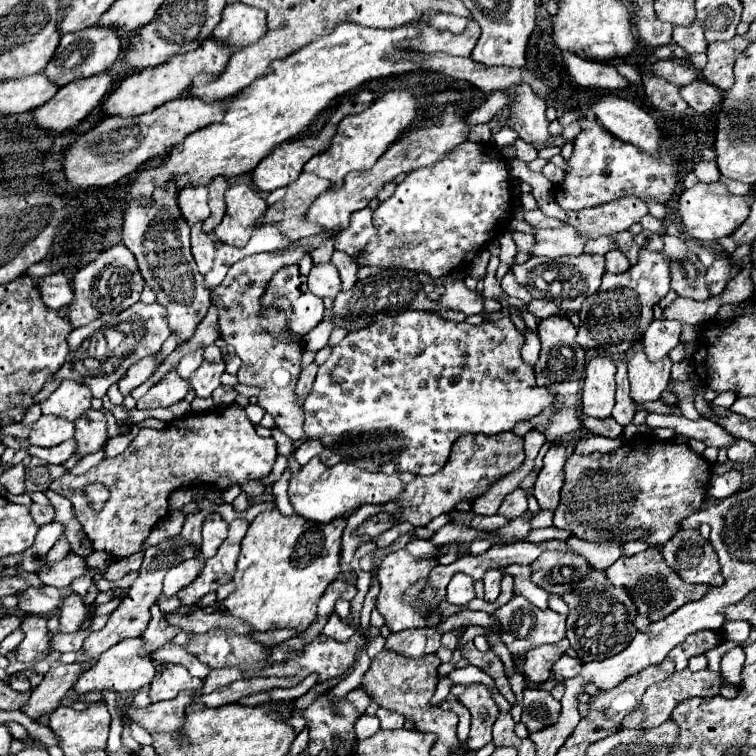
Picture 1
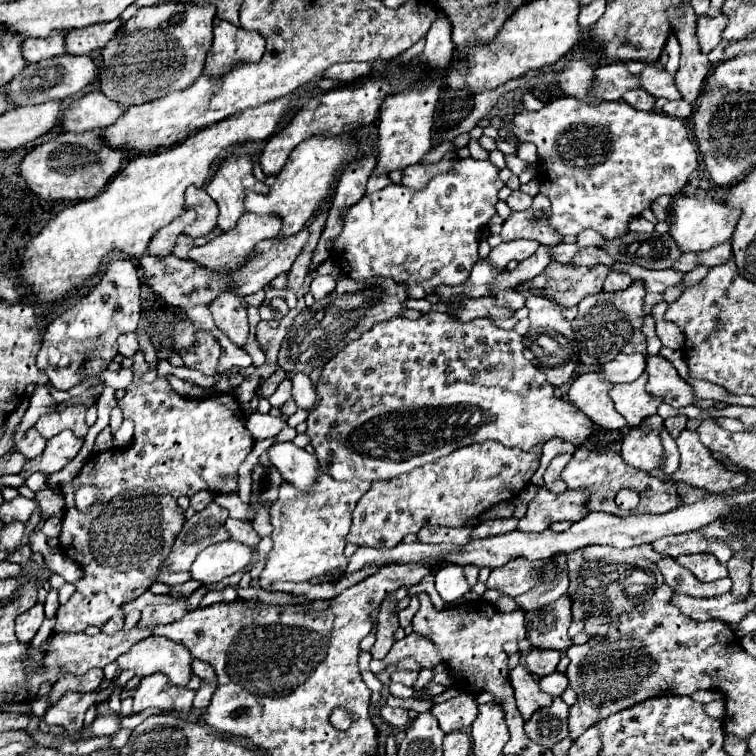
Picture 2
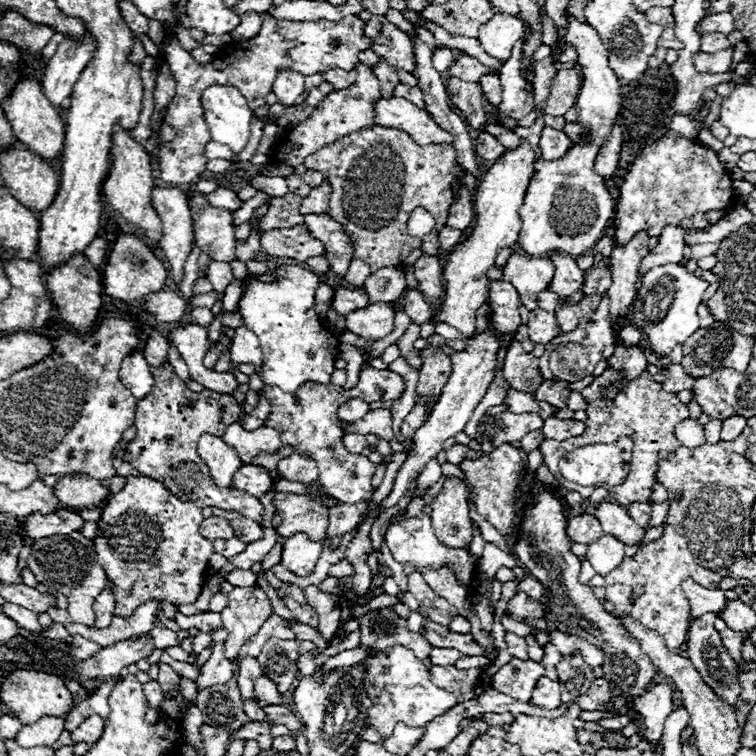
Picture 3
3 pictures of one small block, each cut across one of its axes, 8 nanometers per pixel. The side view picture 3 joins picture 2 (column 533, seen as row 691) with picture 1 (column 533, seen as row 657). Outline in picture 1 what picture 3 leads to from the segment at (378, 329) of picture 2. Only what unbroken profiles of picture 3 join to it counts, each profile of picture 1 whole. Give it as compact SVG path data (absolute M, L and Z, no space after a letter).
M402 312L402 314L394 314L394 316L386 316L386 322L374 322L372 326L358 330L358 332L350 332L338 346L332 348L330 358L318 368L314 386L308 394L308 398L304 400L304 410L306 410L306 420L304 420L304 432L306 438L318 438L324 446L320 460L326 466L334 466L338 462L352 462L352 464L362 464L364 470L368 472L384 472L384 474L394 474L394 472L412 472L412 474L436 474L448 460L450 456L450 448L454 444L454 440L462 434L486 434L486 436L494 436L498 432L508 432L514 428L516 422L520 420L528 420L536 414L540 414L546 406L552 404L554 396L546 390L546 388L538 388L536 380L534 380L534 368L524 364L524 360L520 358L520 348L524 344L524 336L516 330L516 326L512 324L510 318L502 318L496 322L482 322L478 326L472 326L468 322L450 322L444 320L432 312Z

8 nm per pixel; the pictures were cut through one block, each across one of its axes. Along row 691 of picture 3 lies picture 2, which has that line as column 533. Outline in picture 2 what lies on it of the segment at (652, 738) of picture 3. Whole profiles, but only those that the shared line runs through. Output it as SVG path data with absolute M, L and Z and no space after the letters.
M532 648L532 652L526 656L526 666L532 674L536 674L538 678L552 674L556 670L560 662L560 652L556 650L536 650Z

